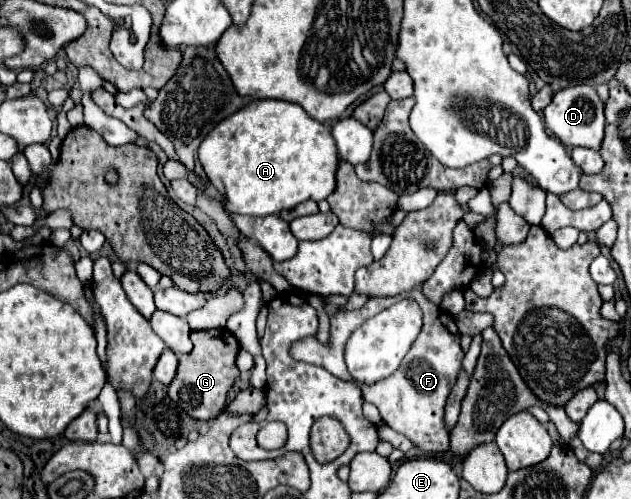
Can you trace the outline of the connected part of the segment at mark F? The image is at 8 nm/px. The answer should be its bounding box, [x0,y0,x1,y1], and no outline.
[362,288,464,452]

